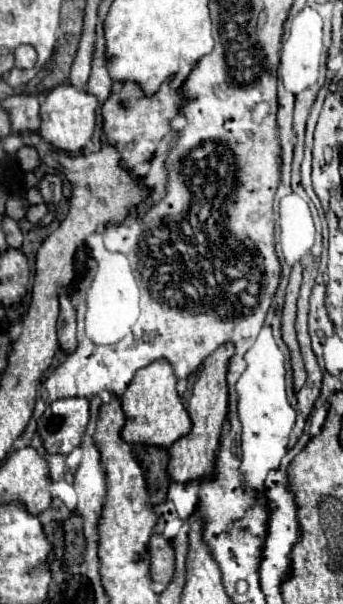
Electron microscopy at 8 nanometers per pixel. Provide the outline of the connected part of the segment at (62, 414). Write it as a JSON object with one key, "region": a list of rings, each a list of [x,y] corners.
{"region":[[[87,399],[53,401],[37,421],[37,433],[47,453],[71,453],[79,447],[87,427]]]}

